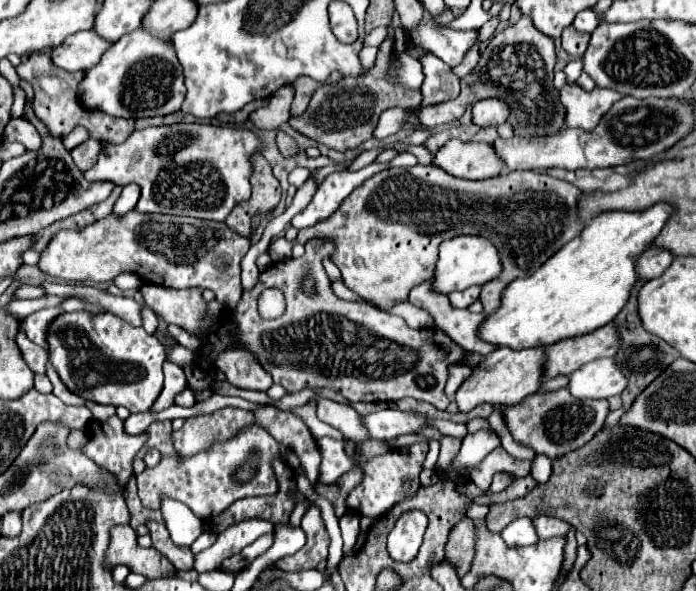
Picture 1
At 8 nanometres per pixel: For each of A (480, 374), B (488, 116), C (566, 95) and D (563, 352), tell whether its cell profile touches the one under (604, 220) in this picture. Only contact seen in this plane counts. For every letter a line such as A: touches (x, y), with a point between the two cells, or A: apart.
A: touches (519, 350)
B: apart
C: apart
D: touches (579, 336)

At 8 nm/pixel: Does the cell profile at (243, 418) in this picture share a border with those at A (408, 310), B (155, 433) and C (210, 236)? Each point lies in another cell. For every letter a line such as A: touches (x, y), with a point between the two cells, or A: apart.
A: apart
B: touches (172, 442)
C: apart

